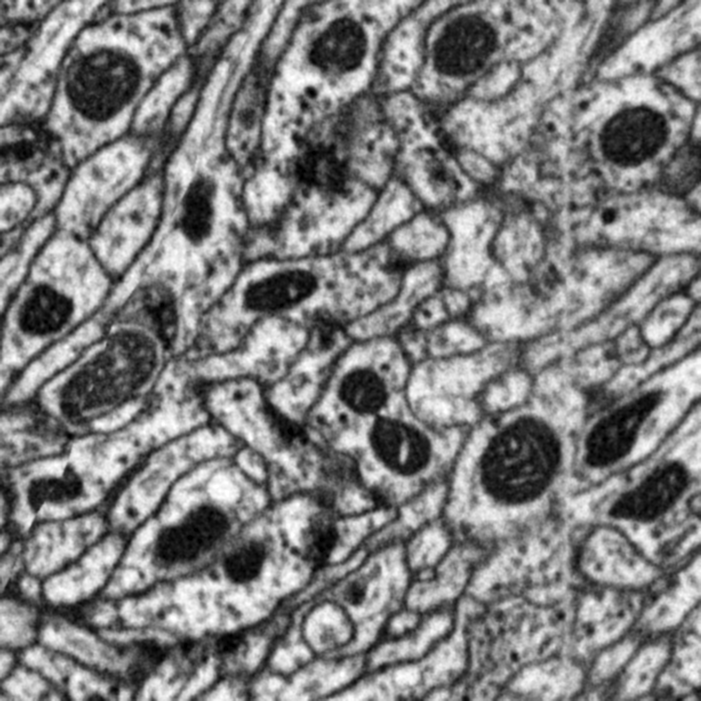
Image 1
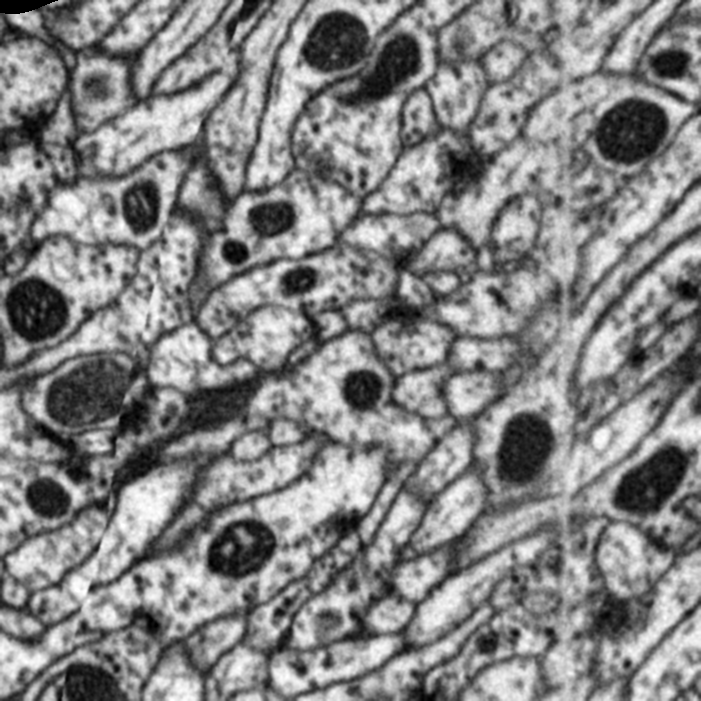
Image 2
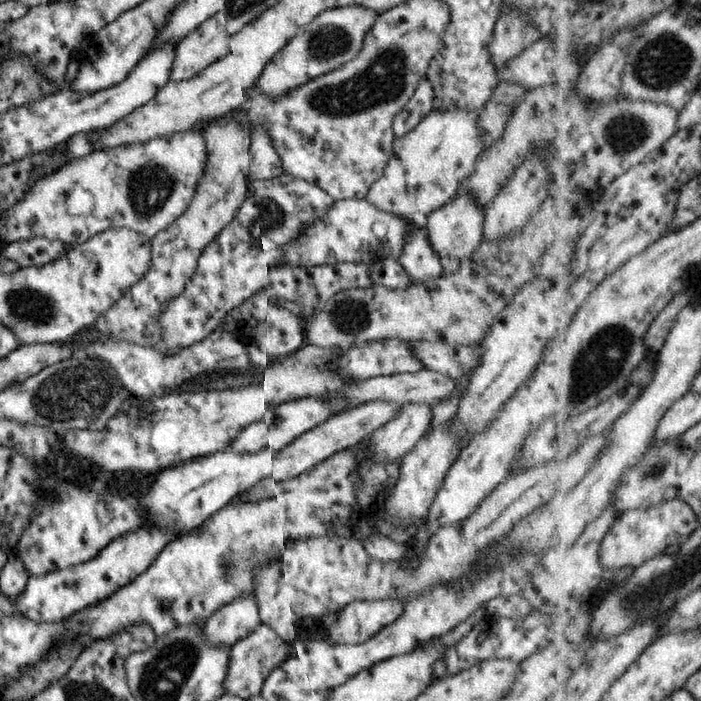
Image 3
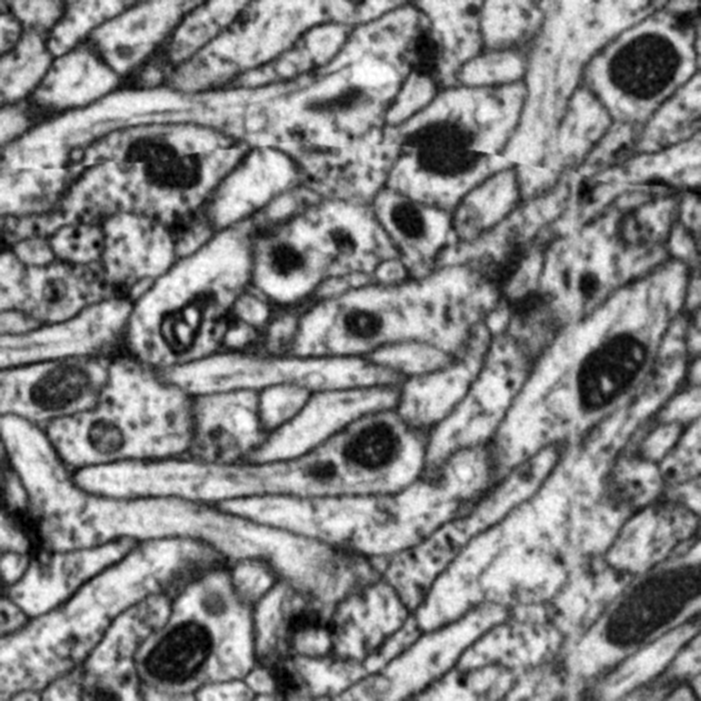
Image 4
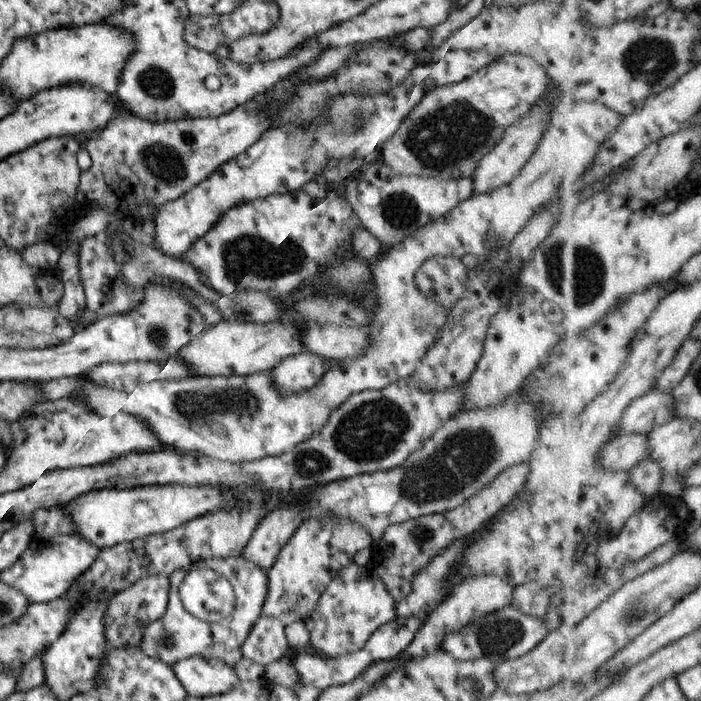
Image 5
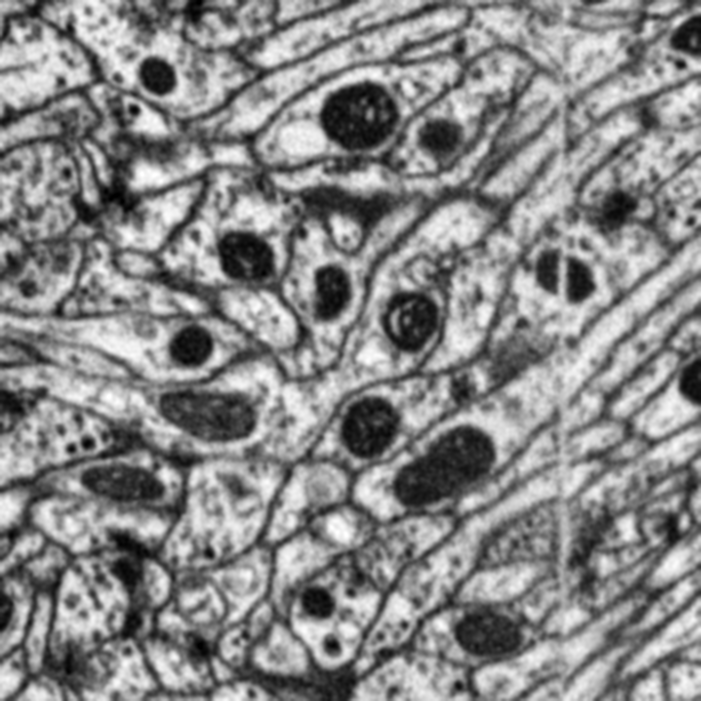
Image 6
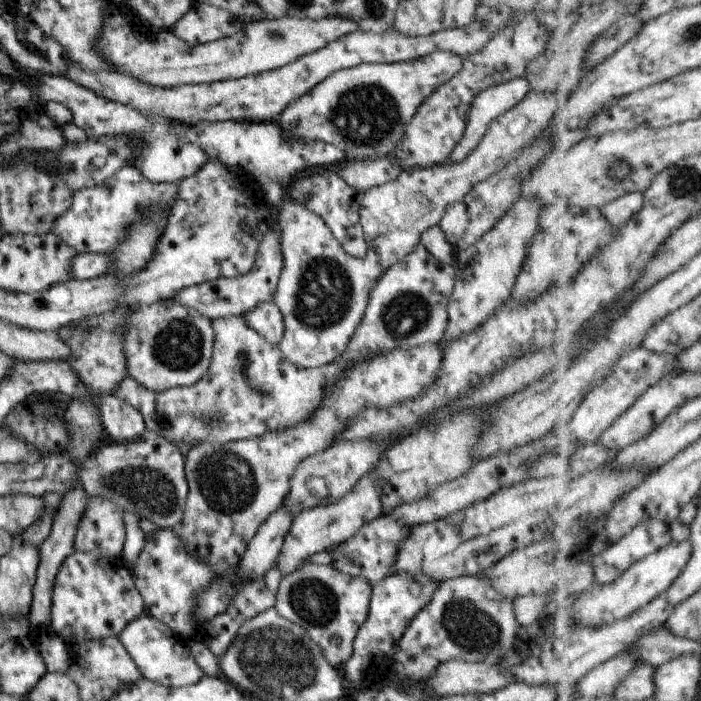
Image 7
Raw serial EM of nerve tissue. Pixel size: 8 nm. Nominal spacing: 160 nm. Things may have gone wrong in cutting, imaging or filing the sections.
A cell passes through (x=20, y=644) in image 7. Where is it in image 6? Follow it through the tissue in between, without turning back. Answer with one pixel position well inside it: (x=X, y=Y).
(x=1, y=681)

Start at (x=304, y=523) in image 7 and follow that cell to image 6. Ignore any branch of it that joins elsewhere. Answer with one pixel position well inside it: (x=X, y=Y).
(x=342, y=530)

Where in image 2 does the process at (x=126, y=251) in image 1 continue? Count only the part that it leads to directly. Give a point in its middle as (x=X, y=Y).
(x=134, y=210)

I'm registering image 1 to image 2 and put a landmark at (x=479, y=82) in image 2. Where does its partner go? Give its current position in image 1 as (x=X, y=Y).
(x=479, y=84)

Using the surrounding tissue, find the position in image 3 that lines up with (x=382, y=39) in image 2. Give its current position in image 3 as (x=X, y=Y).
(x=378, y=41)

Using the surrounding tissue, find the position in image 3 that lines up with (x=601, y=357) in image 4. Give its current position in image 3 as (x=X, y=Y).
(x=590, y=349)

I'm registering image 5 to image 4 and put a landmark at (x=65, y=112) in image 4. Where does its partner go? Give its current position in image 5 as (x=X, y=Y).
(x=69, y=118)

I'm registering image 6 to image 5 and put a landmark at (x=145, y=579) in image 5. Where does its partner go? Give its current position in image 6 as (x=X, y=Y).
(x=139, y=585)

